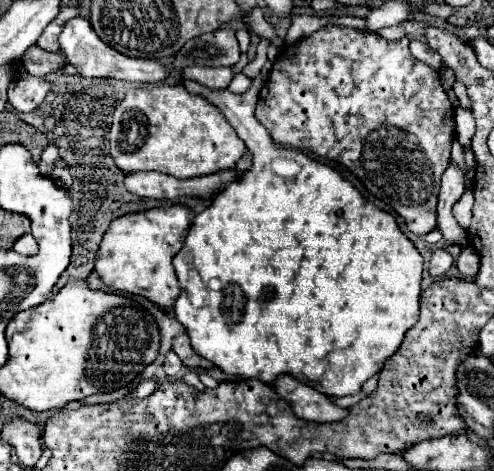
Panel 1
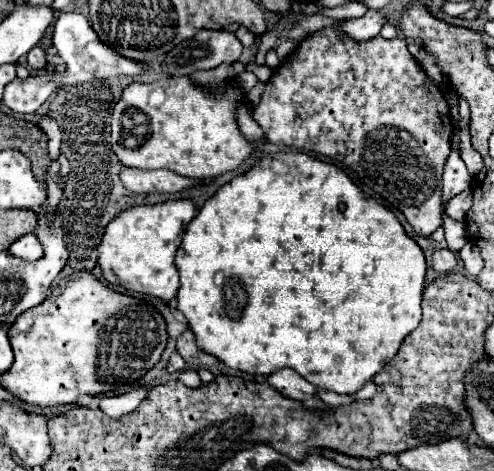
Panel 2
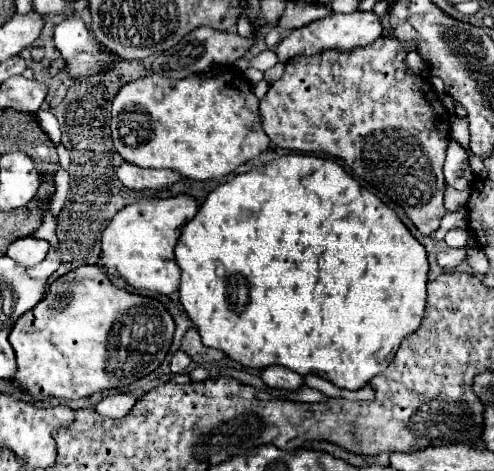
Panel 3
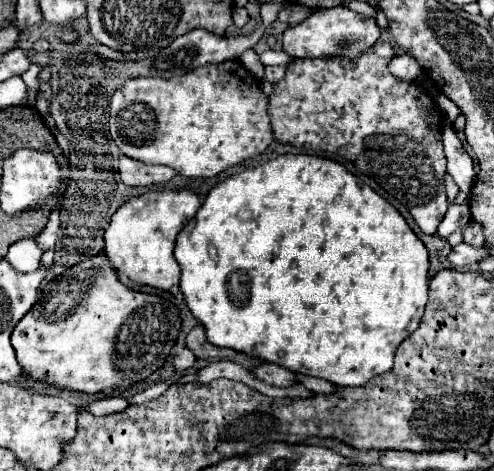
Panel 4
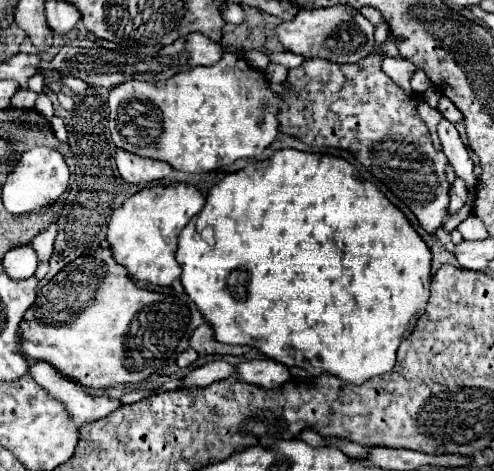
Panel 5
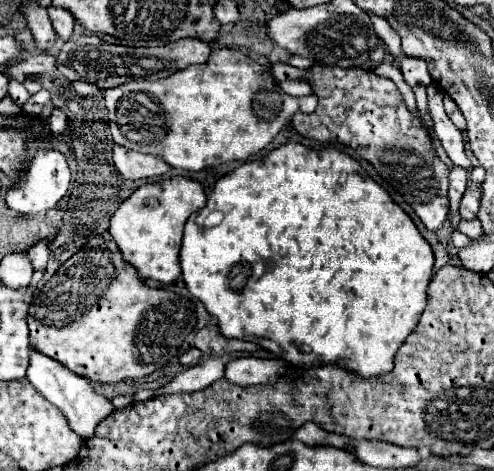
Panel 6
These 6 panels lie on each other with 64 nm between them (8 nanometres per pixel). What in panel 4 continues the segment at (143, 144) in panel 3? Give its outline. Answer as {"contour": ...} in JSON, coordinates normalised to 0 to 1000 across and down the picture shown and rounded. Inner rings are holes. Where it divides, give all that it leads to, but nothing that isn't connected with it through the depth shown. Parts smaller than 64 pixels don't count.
{"contour":[[[482,127],[397,144],[372,161],[348,161],[340,170],[255,170],[223,208],[219,276],[247,327],[296,348],[344,352],[360,369],[389,378],[429,378],[498,335],[530,327],[555,297],[543,246],[543,204],[526,191],[522,170]]]}

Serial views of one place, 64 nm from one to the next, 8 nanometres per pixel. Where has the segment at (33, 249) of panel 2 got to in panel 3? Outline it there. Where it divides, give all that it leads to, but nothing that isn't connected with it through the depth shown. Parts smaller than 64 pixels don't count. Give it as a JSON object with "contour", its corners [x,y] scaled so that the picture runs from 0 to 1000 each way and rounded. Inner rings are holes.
{"contour":[[[40,505],[32,514],[20,518],[16,527],[16,544],[36,556],[40,565],[73,565],[89,552],[89,544],[97,539],[101,518],[93,510],[73,510],[73,505]]]}

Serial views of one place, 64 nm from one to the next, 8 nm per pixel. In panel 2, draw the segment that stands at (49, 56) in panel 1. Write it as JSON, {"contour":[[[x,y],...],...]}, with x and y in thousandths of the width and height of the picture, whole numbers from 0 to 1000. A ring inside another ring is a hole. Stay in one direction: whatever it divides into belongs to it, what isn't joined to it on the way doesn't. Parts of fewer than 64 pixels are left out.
{"contour":[[[81,102],[61,106],[61,110],[57,110],[57,136],[61,136],[65,144],[73,144],[73,149],[89,144],[89,140],[93,140],[93,115],[89,115],[89,106],[81,106]]]}

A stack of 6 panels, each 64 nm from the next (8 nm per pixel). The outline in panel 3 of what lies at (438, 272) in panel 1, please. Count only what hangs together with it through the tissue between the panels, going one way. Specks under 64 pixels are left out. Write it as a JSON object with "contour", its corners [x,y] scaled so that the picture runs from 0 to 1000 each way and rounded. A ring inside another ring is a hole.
{"contour":[[[907,527],[899,535],[887,539],[887,561],[903,573],[919,573],[923,565],[931,565],[935,556],[947,552],[947,527]]]}

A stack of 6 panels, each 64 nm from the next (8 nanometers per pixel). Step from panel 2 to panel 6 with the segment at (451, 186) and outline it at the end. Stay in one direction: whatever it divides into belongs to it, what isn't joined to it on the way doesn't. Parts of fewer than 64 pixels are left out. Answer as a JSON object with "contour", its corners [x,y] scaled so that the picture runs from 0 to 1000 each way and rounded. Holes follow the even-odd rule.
{"contour":[[[870,178],[866,183],[866,242],[879,259],[879,280],[895,306],[895,314],[903,318],[907,335],[923,352],[951,357],[951,340],[939,327],[939,293],[935,293],[931,276],[903,246],[899,229],[895,229],[895,208],[899,208],[895,187],[887,178]]]}

